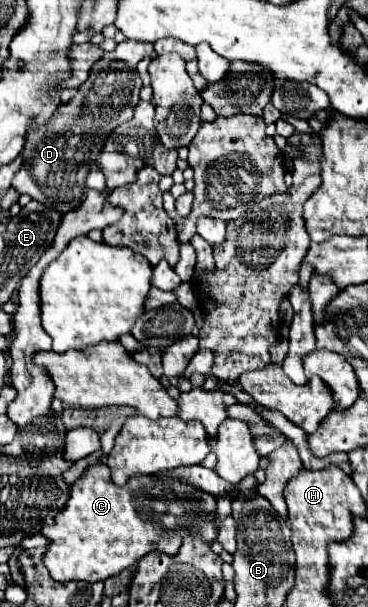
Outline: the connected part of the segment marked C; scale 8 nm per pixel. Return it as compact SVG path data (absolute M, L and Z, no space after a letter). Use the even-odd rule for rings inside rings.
M104 463L90 465L72 483L70 497L64 509L56 513L54 523L42 525L40 535L48 539L42 561L50 577L60 583L104 581L132 567L148 551L178 553L182 537L190 529L192 533L204 533L206 541L212 543L218 531L214 503L214 495L154 475L134 475L124 487L118 487L112 483ZM168 521L176 521L176 525Z

